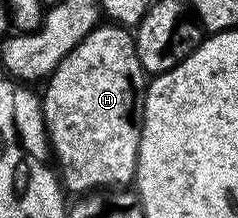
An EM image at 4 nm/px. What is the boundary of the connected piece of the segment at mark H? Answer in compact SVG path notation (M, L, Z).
M101 23L96 29L92 29L88 35L70 51L59 63L59 67L48 78L41 110L45 113L45 134L49 136L49 149L57 156L56 168L59 170L59 180L70 194L85 195L90 191L101 191L106 187L125 187L137 176L137 156L139 155L139 139L141 138L141 122L139 118L145 112L145 91L147 88L147 74L141 66L141 56L137 54L137 43L134 34L128 28L116 23Z

